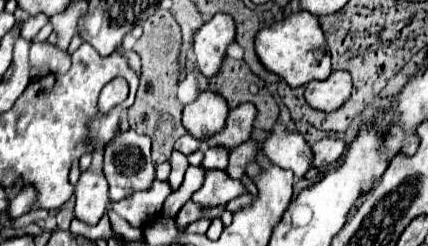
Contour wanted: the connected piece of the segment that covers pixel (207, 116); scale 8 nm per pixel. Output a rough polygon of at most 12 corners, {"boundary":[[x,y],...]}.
{"boundary":[[201,91],[183,107],[183,127],[199,141],[223,129],[229,107]]}

